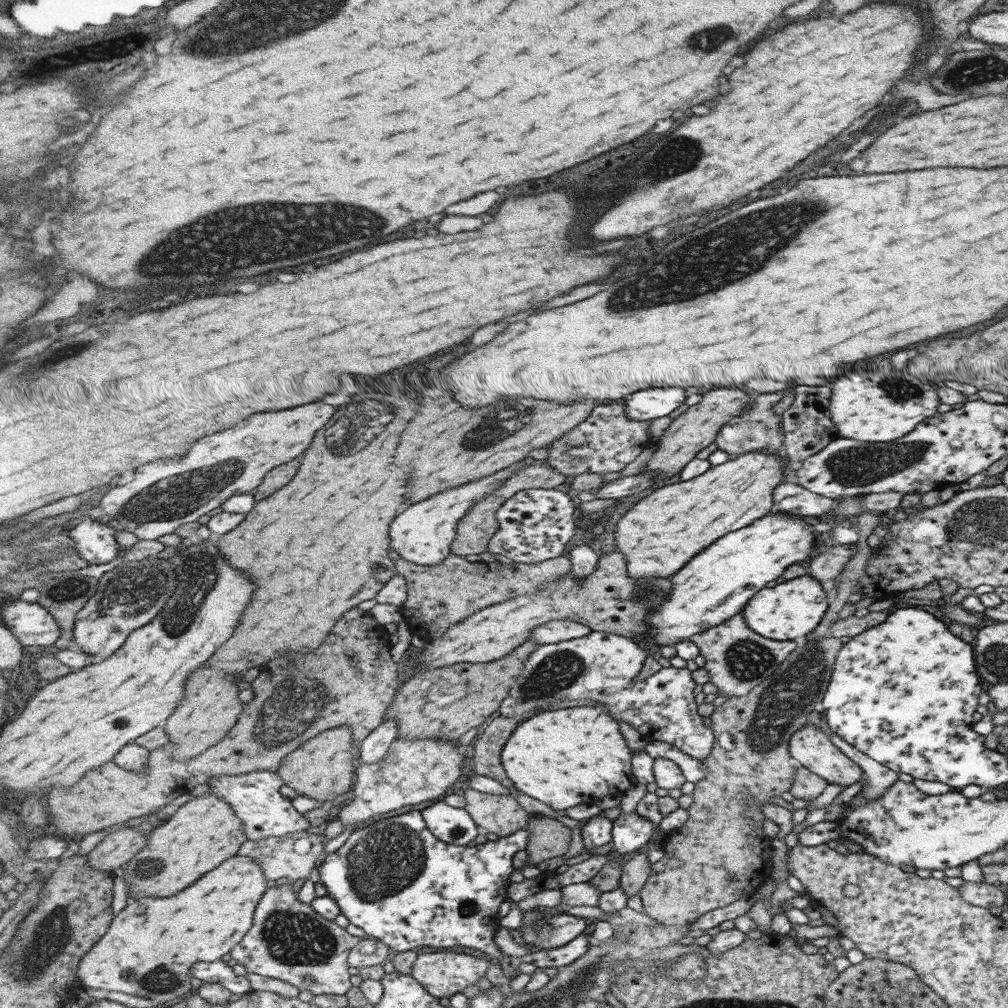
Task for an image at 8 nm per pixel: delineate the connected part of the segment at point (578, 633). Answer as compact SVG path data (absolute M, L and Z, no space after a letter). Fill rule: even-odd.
M553 620L547 622L529 637L532 641L537 641L541 645L557 644L575 638L584 638L593 632L589 626L574 621Z

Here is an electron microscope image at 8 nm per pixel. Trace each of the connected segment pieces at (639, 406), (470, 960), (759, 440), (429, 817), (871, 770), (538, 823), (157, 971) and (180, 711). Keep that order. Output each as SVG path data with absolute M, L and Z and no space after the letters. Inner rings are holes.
M651 388L641 390L626 398L629 418L636 421L651 421L669 416L687 400L685 388Z
M430 952L421 953L415 961L412 969L412 976L415 978L429 994L436 998L449 998L453 994L463 992L467 986L487 985L485 982L485 974L489 968L490 961L485 960L481 956L473 956L473 954L464 954L457 952Z
M783 391L777 392L764 392L758 393L753 399L754 401L749 404L744 412L739 416L733 418L731 422L728 422L718 434L718 439L716 440L717 446L721 450L726 450L732 457L739 456L754 450L758 451L767 451L768 453L773 453L778 456L778 450L781 448L781 438L779 437L779 424L780 424L780 415L773 413L769 407L774 405L776 402L781 400L781 397L785 394Z
M445 802L433 803L422 810L429 830L443 842L453 845L466 845L482 832L472 814L464 808L453 808Z
M834 732L828 735L828 739L836 746L847 758L855 761L863 772L863 786L860 791L867 801L878 799L888 788L897 780L897 773L889 770L885 766L878 764L866 754L857 750L851 750L850 744L847 744L840 736Z
M531 814L526 828L530 830L530 837L523 866L535 866L549 858L567 854L571 846L571 828L555 817Z
M239 856L231 857L225 861L223 865L219 865L215 870L204 874L205 878L201 877L199 882L193 883L189 888L181 890L181 894L169 896L169 898L153 898L153 896L140 899L131 899L128 901L124 909L122 909L110 924L108 931L101 937L100 942L97 942L93 948L81 959L79 963L79 979L84 987L95 988L95 990L109 990L109 992L123 992L133 996L141 996L141 998L149 998L149 1000L159 1000L159 1005L174 1004L181 1001L183 998L193 995L196 988L190 985L193 982L193 966L198 962L215 962L220 961L221 956L225 956L227 952L231 952L234 946L240 944L244 936L253 926L256 916L257 905L260 904L264 893L268 891L267 877L264 873L262 864L259 864L253 857Z
M213 668L197 670L197 674L193 678L189 678L189 698L185 698L183 706L177 708L177 714L173 714L173 718L169 718L167 726L163 724L167 728L167 734L169 734L171 742L176 746L175 760L186 761L192 759L208 751L212 746L219 745L236 726L243 710L244 702L239 696L237 680L227 680L221 670L213 670Z

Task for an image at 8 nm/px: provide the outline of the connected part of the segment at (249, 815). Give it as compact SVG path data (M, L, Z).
M265 770L237 776L216 776L209 782L209 791L225 799L233 810L243 819L248 832L248 840L261 840L268 836L286 834L311 829L309 820L303 813L297 812L293 802L279 793L283 780L278 773Z

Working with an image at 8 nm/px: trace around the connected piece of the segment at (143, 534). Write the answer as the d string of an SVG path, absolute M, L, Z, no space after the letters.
M323 402L255 414L233 428L202 438L180 458L150 462L136 469L135 478L124 487L112 485L104 490L101 507L117 531L133 533L141 540L157 540L176 533L181 526L197 522L203 514L218 511L229 498L254 492L268 472L301 457L333 416L335 406Z

